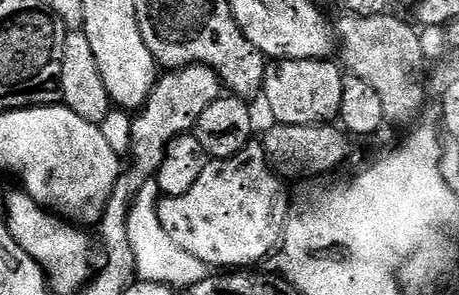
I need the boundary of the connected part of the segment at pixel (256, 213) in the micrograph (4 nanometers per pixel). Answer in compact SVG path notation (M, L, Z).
M251 140L248 145L240 151L236 156L231 158L216 158L207 161L204 172L200 172L200 177L196 179L196 184L192 184L192 188L188 192L184 192L184 196L176 196L175 198L163 197L162 203L156 206L158 215L158 225L164 228L164 232L168 232L168 240L172 240L172 244L179 252L194 256L196 260L202 262L203 267L210 266L246 266L242 268L250 268L253 262L265 263L277 251L281 240L282 233L286 227L286 218L290 214L291 191L286 191L287 183L276 173L273 166L270 165L270 159L266 156L265 145L261 141Z

